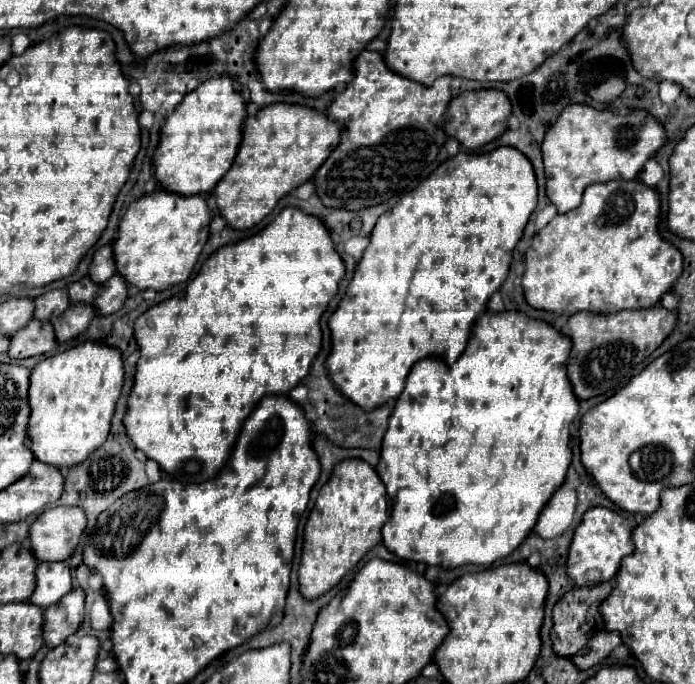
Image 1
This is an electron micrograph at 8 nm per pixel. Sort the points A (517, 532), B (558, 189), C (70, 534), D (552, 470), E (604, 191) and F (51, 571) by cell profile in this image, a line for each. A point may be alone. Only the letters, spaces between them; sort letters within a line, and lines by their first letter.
A D
B
C
E
F

